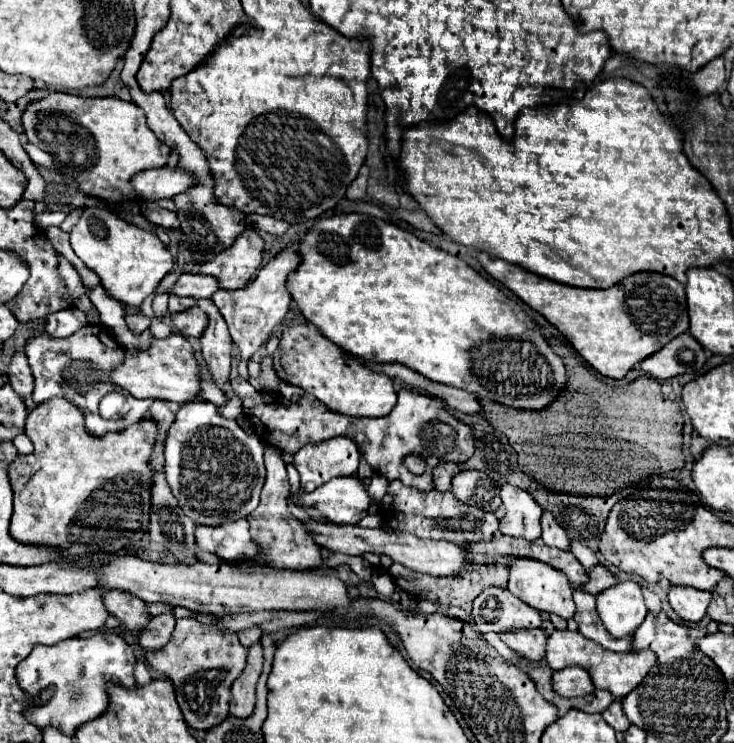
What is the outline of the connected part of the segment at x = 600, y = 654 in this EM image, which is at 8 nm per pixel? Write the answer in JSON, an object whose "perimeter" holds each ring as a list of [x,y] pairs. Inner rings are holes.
{"perimeter":[[[553,630],[553,634],[547,638],[547,654],[545,654],[545,660],[555,670],[563,670],[567,666],[583,666],[583,668],[589,670],[589,674],[593,678],[593,684],[597,688],[609,690],[615,698],[623,698],[655,666],[657,654],[653,654],[649,650],[641,650],[641,652],[611,652],[611,650],[603,650],[603,646],[599,646],[597,642],[581,636],[579,632]]]}

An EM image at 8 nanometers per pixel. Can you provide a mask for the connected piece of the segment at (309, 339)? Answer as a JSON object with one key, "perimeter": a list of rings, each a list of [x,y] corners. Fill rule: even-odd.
{"perimeter":[[[313,324],[291,326],[283,332],[279,350],[273,354],[273,368],[281,380],[301,386],[307,394],[313,394],[329,410],[339,414],[379,418],[389,414],[397,404],[397,392],[389,376],[371,372],[355,356],[321,336]]]}

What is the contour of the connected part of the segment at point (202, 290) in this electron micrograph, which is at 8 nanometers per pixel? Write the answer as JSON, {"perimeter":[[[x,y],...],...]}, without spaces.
{"perimeter":[[[181,274],[175,286],[171,288],[173,294],[179,296],[193,296],[193,298],[211,298],[219,290],[219,280],[213,276],[203,274]]]}

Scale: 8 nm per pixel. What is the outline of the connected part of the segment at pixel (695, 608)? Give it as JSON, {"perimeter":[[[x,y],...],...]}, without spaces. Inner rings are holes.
{"perimeter":[[[689,586],[669,588],[669,604],[683,620],[699,622],[707,614],[709,602],[711,602],[711,592],[689,588]]]}

